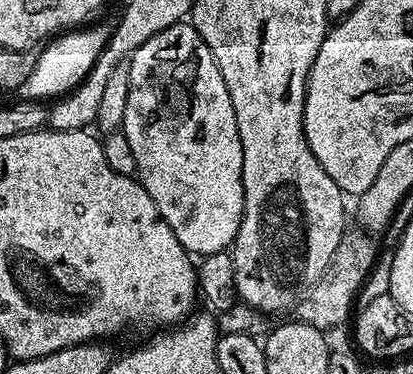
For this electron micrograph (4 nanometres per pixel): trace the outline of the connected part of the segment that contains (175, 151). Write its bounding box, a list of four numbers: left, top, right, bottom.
[121,21,244,256]

